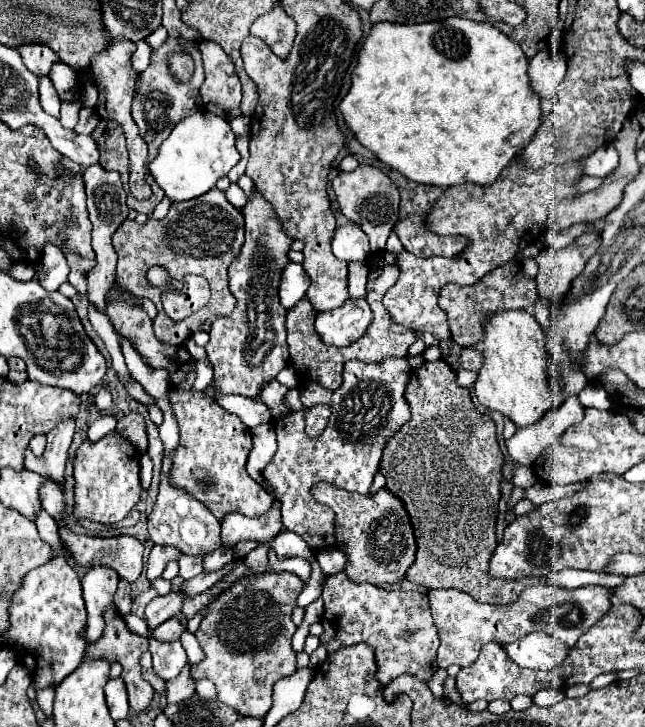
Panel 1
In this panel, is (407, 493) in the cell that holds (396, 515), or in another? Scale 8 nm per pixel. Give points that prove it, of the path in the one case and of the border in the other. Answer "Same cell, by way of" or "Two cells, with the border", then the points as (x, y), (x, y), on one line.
Two cells, with the border (384, 488), (402, 501), (406, 511), (409, 513), (410, 523), (414, 530), (414, 537), (417, 543), (416, 558), (408, 571), (406, 571), (405, 576)

